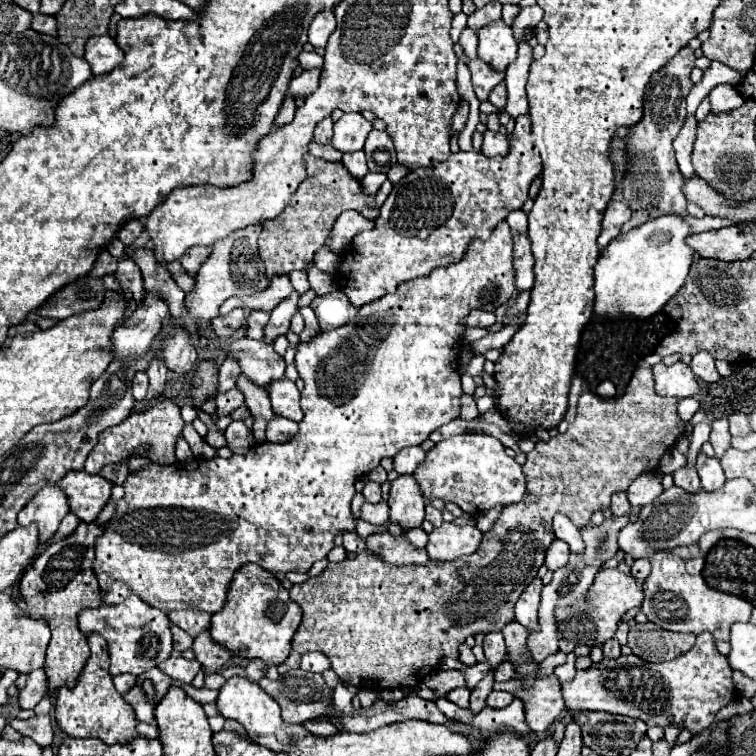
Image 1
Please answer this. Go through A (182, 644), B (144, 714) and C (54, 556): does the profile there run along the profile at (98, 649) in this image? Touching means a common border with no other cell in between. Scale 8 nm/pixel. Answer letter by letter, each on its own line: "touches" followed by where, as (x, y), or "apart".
A: apart
B: touches (131, 706)
C: touches (81, 669)

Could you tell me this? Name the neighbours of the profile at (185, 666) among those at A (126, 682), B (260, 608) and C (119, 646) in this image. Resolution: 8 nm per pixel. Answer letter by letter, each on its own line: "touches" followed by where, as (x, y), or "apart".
A: apart
B: apart
C: touches (165, 659)

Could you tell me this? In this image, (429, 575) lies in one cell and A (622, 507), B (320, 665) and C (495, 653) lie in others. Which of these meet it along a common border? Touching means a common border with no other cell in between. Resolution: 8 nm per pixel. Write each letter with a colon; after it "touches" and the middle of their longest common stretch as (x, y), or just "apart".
A: touches (613, 493)
B: touches (319, 652)
C: touches (492, 631)

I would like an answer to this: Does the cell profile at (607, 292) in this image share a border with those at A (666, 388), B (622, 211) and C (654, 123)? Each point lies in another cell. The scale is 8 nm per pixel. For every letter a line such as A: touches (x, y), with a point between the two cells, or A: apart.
A: apart
B: touches (611, 240)
C: touches (660, 216)

